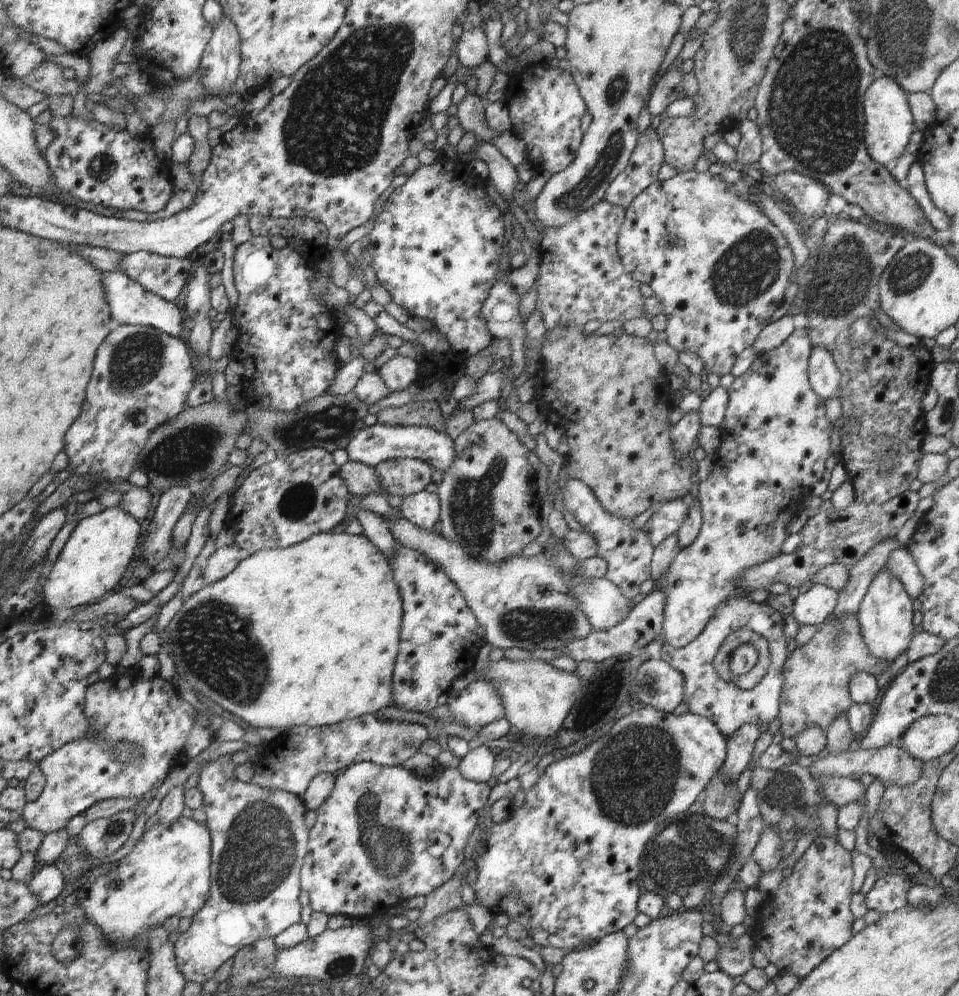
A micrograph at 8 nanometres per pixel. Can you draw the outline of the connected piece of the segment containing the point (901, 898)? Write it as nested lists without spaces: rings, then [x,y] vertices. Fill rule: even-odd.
[[[891,872],[882,876],[875,880],[872,889],[865,895],[867,910],[888,913],[904,909],[908,904],[908,891],[913,884],[906,874]]]

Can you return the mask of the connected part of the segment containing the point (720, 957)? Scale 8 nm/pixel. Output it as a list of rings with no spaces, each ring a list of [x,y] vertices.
[[[728,935],[730,944],[728,946],[719,946],[716,961],[719,971],[724,972],[726,976],[734,978],[735,976],[744,976],[752,967],[752,938],[742,936],[732,938]]]

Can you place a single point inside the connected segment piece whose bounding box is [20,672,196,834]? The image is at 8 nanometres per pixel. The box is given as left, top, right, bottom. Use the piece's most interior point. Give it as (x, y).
(150, 713)

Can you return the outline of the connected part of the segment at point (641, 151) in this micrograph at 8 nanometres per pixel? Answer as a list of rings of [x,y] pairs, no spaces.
[[[649,126],[639,134],[628,166],[610,183],[604,200],[627,209],[632,200],[657,181],[658,170],[665,163],[664,148],[656,130]]]

